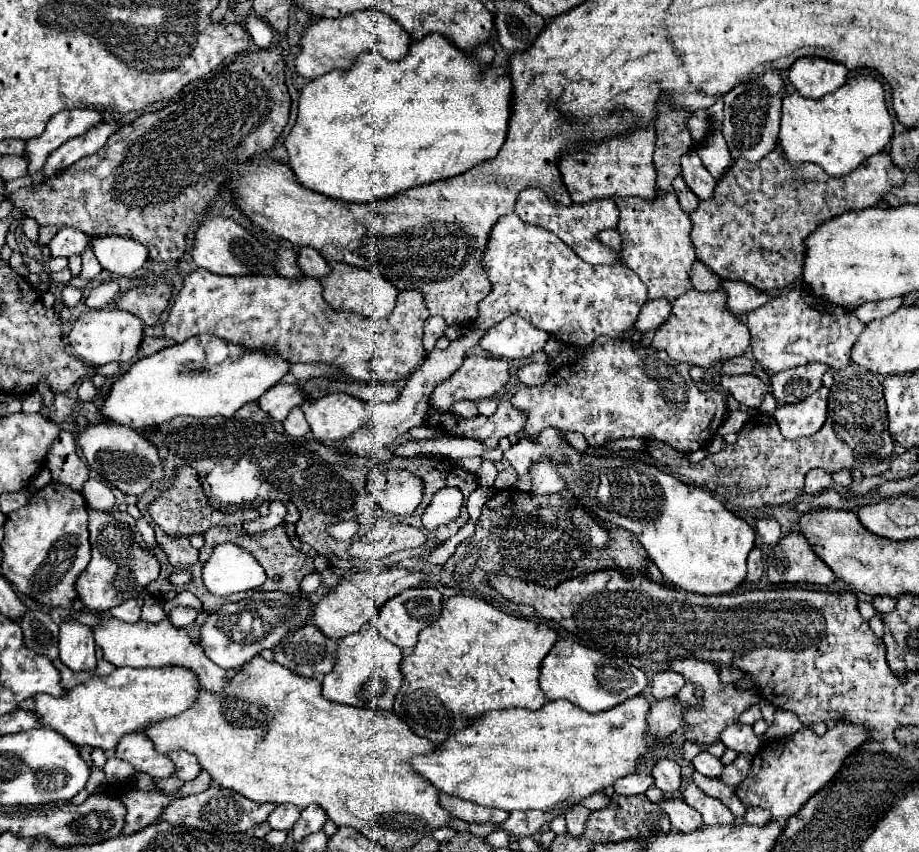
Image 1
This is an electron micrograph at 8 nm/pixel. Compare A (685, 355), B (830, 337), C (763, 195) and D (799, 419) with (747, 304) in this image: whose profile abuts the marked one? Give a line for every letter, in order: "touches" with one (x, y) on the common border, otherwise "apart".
A: touches (726, 302)
B: touches (761, 306)
C: touches (749, 283)
D: apart

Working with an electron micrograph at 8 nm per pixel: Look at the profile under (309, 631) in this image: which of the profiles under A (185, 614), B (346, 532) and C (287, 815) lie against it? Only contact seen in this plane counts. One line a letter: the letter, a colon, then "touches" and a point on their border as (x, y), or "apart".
A: apart
B: apart
C: apart

